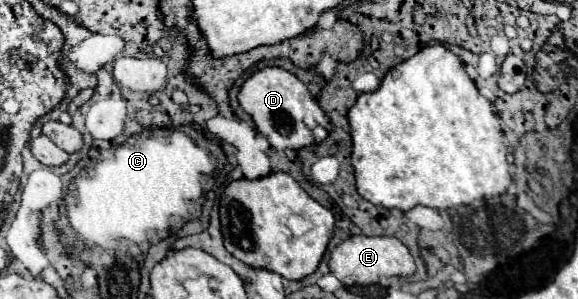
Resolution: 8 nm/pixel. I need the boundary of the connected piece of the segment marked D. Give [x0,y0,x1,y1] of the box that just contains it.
[237,67,331,149]

